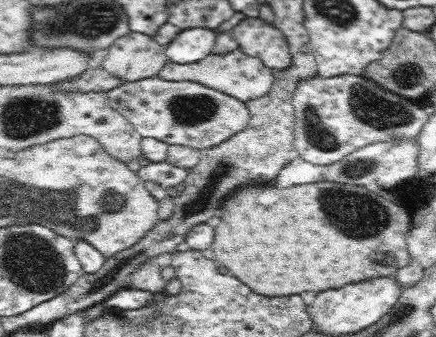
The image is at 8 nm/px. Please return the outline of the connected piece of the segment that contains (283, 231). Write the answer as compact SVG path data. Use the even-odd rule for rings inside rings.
M331 179L309 185L293 185L287 189L277 189L271 183L237 189L221 203L225 213L214 227L211 248L215 254L214 261L217 266L227 267L231 275L255 293L274 298L303 291L318 294L329 287L340 288L377 276L394 277L397 269L411 261L406 241L412 229L412 216L385 195L389 193L379 187L355 187Z

